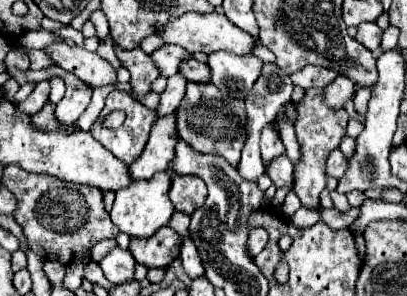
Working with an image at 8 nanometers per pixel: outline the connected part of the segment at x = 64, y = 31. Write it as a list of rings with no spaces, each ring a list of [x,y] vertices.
[[[61,27],[61,29],[55,29],[53,31],[53,35],[57,35],[57,37],[61,37],[61,39],[73,39],[75,41],[75,45],[83,45],[83,35],[79,33],[79,31],[75,31],[73,27]]]

